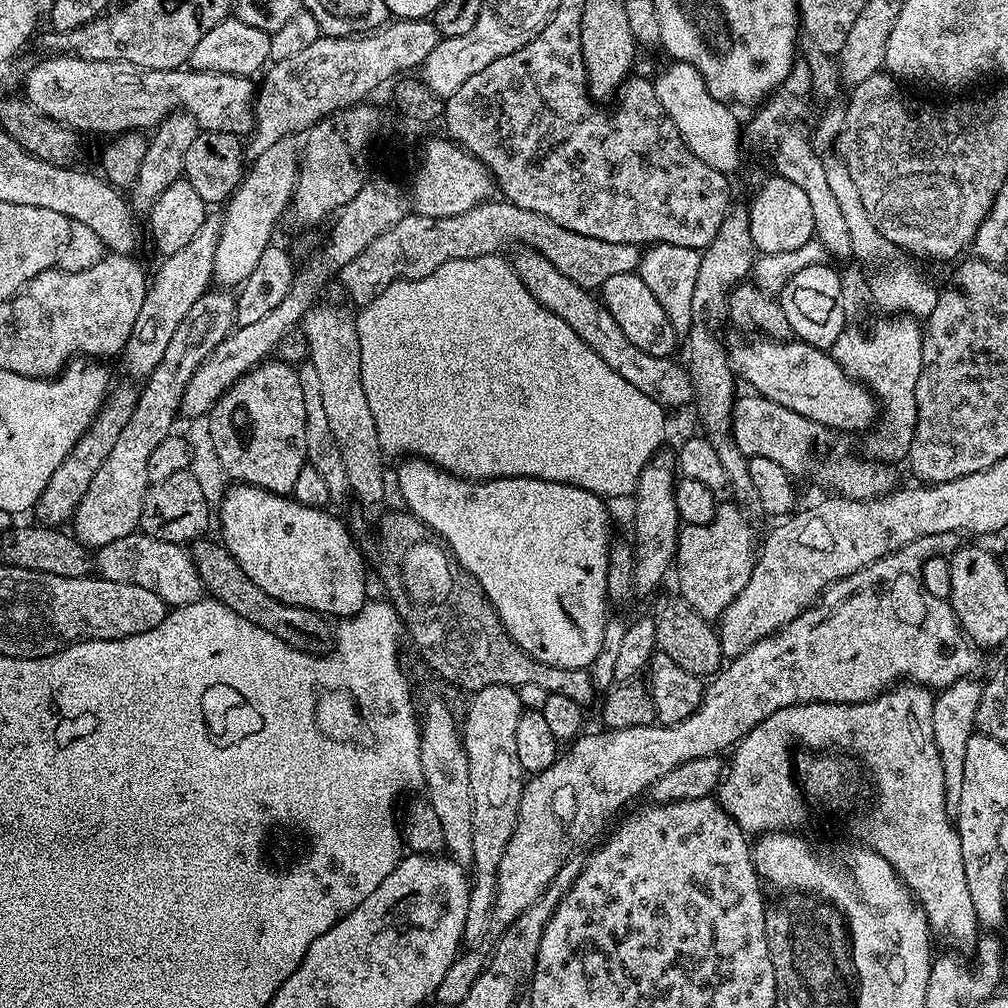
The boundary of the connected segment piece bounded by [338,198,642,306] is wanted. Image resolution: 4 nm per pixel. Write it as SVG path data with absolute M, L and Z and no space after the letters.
M492 198L461 216L426 218L407 214L384 233L378 234L356 258L346 262L338 277L349 298L356 306L363 306L395 280L421 280L434 274L438 266L446 266L446 262L491 256L511 244L532 248L555 268L562 270L570 282L589 290L599 290L606 278L614 274L636 272L642 255L635 244L602 242L602 238L574 234L574 230L566 230L558 226L558 222L550 222L550 218L534 214L534 210L522 210L503 198Z

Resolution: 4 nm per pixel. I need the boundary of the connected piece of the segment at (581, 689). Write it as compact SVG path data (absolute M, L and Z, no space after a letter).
M406 510L400 512L388 512L380 520L380 529L376 532L376 572L380 575L380 580L384 583L384 588L388 591L387 599L390 601L393 608L396 609L397 617L402 625L403 631L410 639L416 643L416 648L420 651L420 656L445 680L448 684L453 684L456 688L465 688L468 694L482 690L486 686L511 686L514 689L519 689L522 686L533 685L542 686L542 690L546 690L549 696L561 696L562 698L570 698L574 703L581 706L587 706L592 700L592 692L594 693L594 685L592 682L592 674L588 668L563 668L562 666L550 666L538 662L530 654L522 651L518 645L510 638L510 634L504 629L504 624L500 620L500 615L494 610L494 606L486 598L486 594L482 590L482 586L469 573L467 568L464 568L456 561L455 556L448 551L447 547L442 543L439 536L431 533L425 528L417 516L413 516Z

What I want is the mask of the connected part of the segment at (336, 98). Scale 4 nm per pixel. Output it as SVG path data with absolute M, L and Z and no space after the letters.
M393 19L363 36L325 36L321 35L313 45L306 46L300 53L291 58L273 61L263 73L262 84L258 86L253 101L253 127L249 132L244 147L244 158L247 163L257 160L267 147L274 145L282 137L305 133L319 121L349 106L367 101L368 95L384 83L395 81L401 74L411 73L423 65L424 59L438 46L441 39L431 19L402 20Z

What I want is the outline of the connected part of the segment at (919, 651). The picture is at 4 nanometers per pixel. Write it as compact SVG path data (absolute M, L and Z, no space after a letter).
M955 532L923 536L828 585L820 599L786 627L762 638L741 656L731 657L723 665L725 676L720 688L709 683L694 714L682 718L682 722L653 722L633 728L585 731L576 736L570 744L572 749L565 756L563 753L550 767L535 773L525 783L518 802L514 834L510 834L506 854L502 854L502 862L498 862L491 927L496 930L508 928L510 922L514 922L514 918L550 886L554 874L558 874L568 857L580 850L576 848L590 843L619 808L639 792L647 793L662 774L670 774L670 770L682 766L682 762L723 753L723 748L731 749L747 732L754 730L754 726L770 718L774 710L795 704L857 704L861 700L871 700L873 695L880 695L901 682L939 690L969 679L980 664L981 653L961 630L952 605L942 598L934 598L922 582L922 565L926 560L931 556L951 557L961 544L961 537Z

